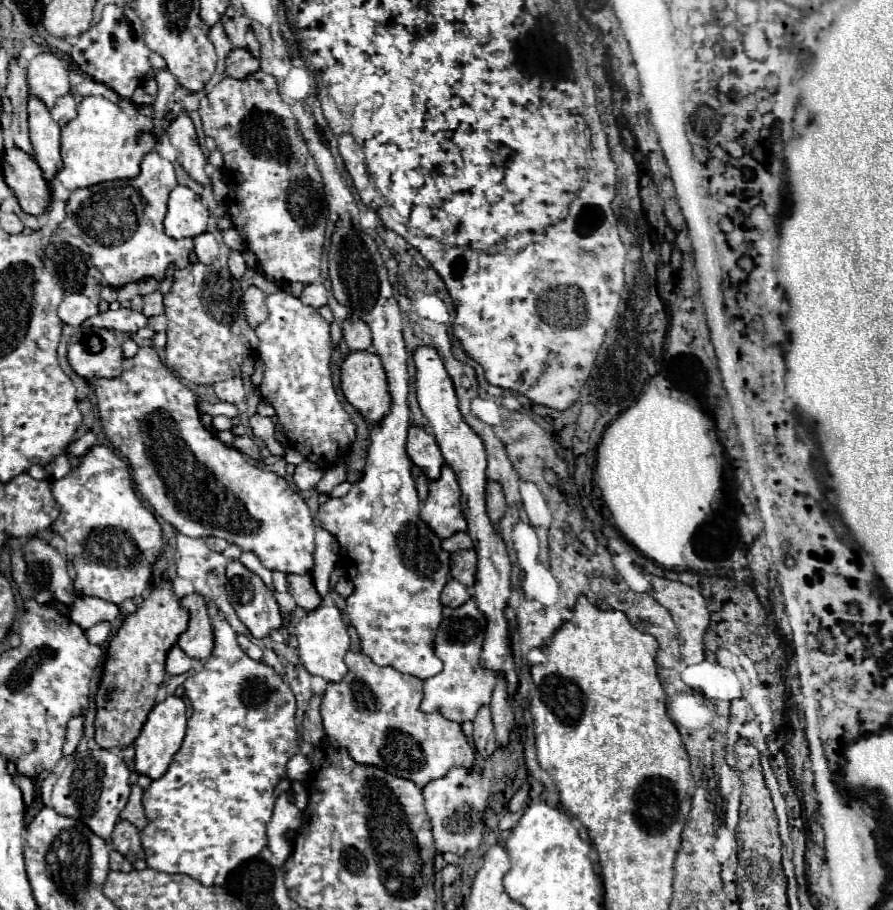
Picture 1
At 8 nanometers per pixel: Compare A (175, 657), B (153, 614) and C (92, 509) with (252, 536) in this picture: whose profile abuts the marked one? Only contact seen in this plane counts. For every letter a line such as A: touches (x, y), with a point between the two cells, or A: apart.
A: apart
B: apart
C: touches (134, 484)

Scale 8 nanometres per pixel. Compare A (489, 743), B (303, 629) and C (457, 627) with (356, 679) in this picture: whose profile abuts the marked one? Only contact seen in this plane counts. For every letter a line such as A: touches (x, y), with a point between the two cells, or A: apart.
A: touches (473, 746)
B: touches (346, 669)
C: touches (434, 712)

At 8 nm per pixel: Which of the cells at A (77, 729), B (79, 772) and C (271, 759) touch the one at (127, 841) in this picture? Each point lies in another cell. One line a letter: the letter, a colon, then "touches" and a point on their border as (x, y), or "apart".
A: apart
B: touches (113, 829)
C: touches (141, 842)

